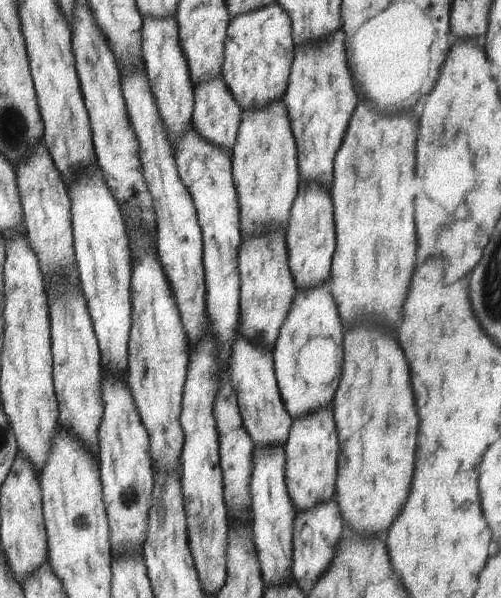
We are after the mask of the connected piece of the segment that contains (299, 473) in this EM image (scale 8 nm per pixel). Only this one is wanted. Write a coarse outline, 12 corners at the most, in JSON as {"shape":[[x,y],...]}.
{"shape":[[334,405],[293,419],[289,495],[297,512],[336,497]]}

